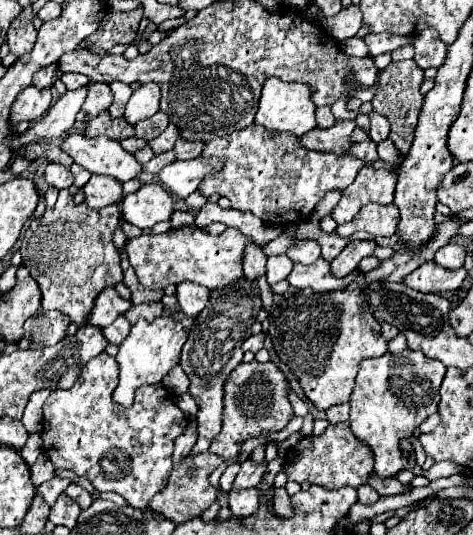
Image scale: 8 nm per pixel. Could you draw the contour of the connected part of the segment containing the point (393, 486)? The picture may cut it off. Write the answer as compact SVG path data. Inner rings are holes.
M372 473L372 479L368 479L368 485L372 485L380 495L396 495L396 493L402 493L406 489L394 477L392 479L380 479L376 473Z

